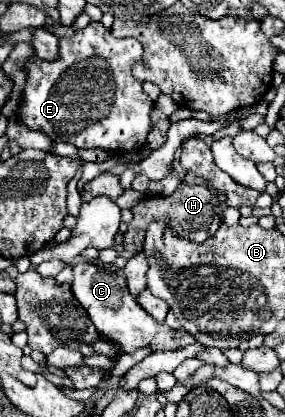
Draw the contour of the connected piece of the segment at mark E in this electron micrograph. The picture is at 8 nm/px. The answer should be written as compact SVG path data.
M92 20L84 30L60 38L60 58L56 62L38 58L24 62L28 76L18 112L20 120L30 130L40 130L54 142L68 142L76 148L140 152L152 130L150 110L154 106L142 82L132 76L132 66L140 58L142 46L136 38L118 40L102 22Z

